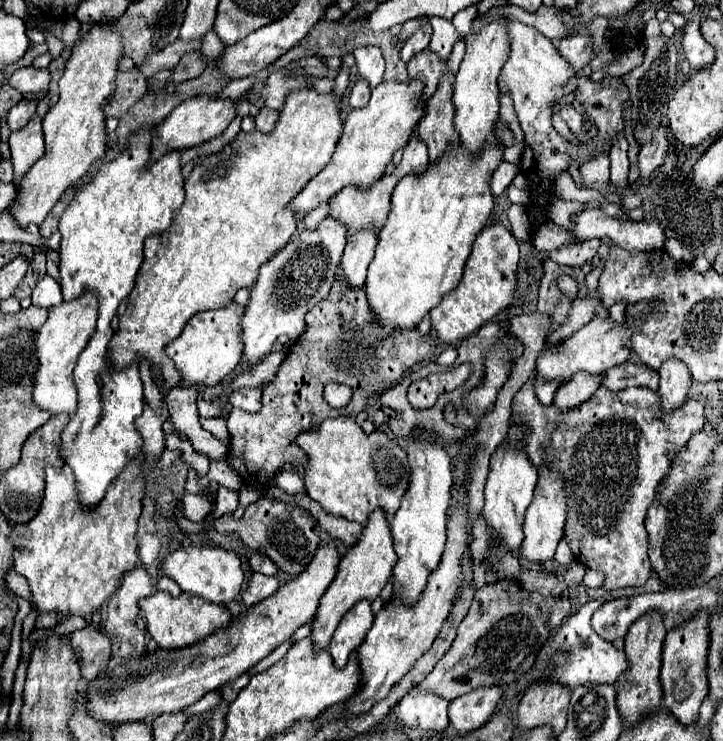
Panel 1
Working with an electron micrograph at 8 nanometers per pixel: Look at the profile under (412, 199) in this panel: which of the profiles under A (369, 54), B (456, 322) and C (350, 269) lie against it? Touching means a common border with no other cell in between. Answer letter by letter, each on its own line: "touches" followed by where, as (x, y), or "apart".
A: apart
B: touches (462, 269)
C: touches (372, 259)

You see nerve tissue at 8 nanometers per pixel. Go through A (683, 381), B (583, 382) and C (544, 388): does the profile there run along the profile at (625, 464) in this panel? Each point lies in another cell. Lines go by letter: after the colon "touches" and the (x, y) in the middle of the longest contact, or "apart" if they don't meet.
A: touches (661, 403)
B: touches (576, 405)
C: touches (536, 397)

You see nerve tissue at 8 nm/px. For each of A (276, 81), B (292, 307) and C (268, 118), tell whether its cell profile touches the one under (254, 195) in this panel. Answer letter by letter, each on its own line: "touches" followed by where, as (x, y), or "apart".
A: touches (290, 91)
B: touches (269, 259)
C: touches (271, 128)

